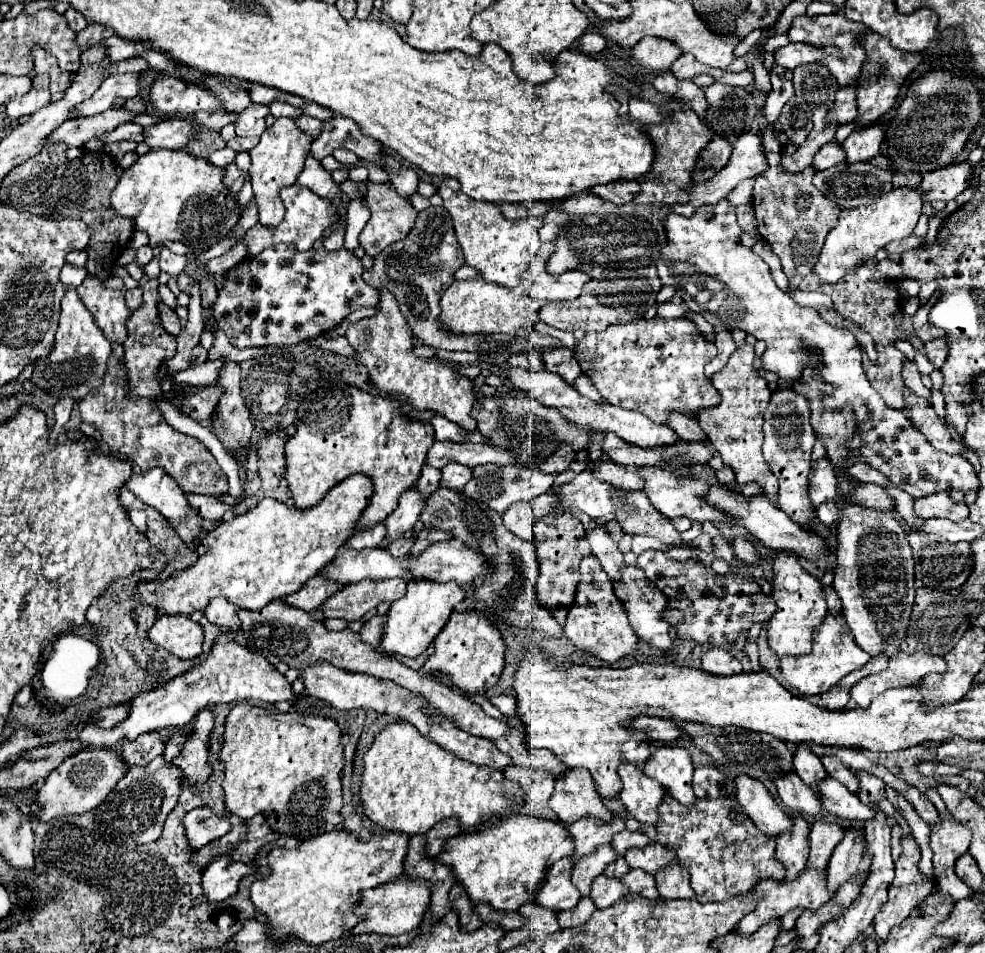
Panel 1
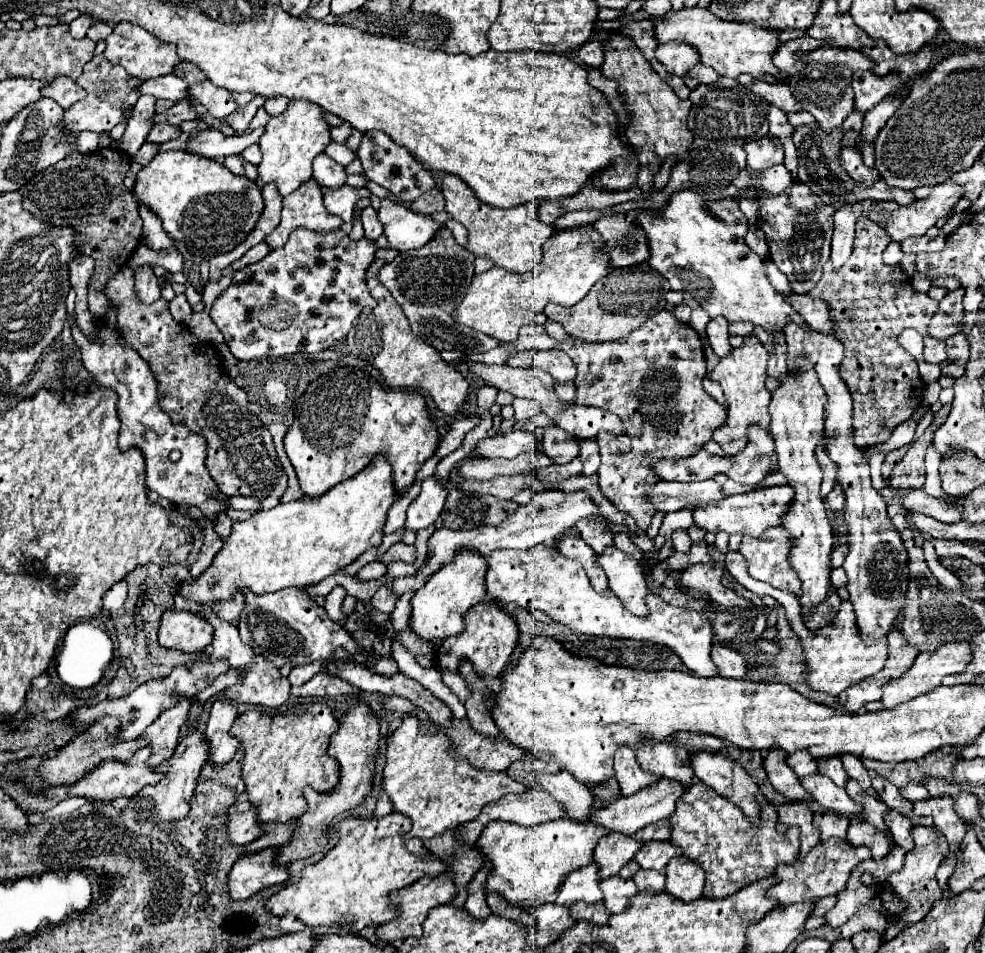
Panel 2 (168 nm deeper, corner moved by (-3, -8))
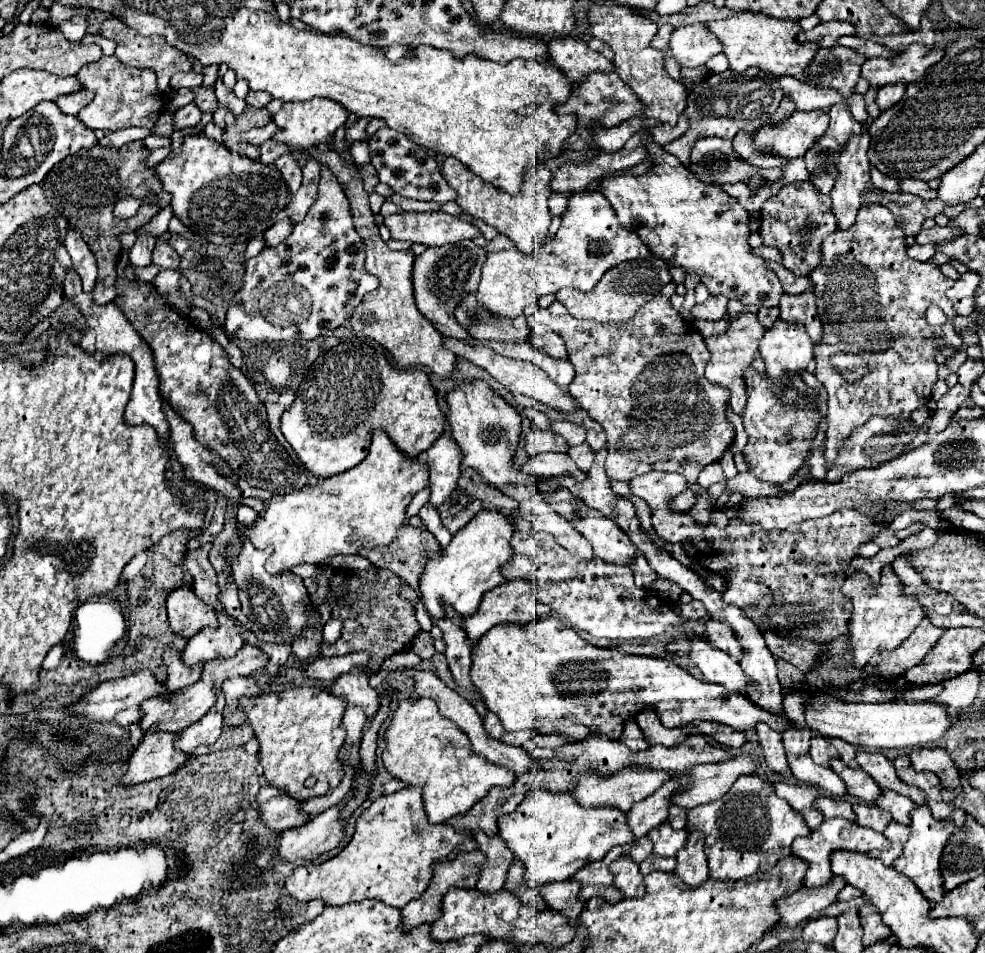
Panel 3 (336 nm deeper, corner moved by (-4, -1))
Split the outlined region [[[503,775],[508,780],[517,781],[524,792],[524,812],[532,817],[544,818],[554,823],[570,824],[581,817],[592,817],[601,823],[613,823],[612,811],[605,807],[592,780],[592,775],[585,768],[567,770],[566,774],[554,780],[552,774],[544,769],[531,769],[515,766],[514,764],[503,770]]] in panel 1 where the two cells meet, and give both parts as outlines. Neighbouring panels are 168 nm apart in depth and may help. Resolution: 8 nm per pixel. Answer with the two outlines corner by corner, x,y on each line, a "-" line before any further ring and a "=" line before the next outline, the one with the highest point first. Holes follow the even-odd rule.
515,766
503,770
508,780
517,781
524,792
524,812
532,817
544,818
554,823
561,822
555,811
549,807
549,799
554,793
556,780
544,769
531,769
=
585,768
567,770
566,774
556,780
549,807
563,824
587,816
601,823
614,822
612,811
602,803
592,775

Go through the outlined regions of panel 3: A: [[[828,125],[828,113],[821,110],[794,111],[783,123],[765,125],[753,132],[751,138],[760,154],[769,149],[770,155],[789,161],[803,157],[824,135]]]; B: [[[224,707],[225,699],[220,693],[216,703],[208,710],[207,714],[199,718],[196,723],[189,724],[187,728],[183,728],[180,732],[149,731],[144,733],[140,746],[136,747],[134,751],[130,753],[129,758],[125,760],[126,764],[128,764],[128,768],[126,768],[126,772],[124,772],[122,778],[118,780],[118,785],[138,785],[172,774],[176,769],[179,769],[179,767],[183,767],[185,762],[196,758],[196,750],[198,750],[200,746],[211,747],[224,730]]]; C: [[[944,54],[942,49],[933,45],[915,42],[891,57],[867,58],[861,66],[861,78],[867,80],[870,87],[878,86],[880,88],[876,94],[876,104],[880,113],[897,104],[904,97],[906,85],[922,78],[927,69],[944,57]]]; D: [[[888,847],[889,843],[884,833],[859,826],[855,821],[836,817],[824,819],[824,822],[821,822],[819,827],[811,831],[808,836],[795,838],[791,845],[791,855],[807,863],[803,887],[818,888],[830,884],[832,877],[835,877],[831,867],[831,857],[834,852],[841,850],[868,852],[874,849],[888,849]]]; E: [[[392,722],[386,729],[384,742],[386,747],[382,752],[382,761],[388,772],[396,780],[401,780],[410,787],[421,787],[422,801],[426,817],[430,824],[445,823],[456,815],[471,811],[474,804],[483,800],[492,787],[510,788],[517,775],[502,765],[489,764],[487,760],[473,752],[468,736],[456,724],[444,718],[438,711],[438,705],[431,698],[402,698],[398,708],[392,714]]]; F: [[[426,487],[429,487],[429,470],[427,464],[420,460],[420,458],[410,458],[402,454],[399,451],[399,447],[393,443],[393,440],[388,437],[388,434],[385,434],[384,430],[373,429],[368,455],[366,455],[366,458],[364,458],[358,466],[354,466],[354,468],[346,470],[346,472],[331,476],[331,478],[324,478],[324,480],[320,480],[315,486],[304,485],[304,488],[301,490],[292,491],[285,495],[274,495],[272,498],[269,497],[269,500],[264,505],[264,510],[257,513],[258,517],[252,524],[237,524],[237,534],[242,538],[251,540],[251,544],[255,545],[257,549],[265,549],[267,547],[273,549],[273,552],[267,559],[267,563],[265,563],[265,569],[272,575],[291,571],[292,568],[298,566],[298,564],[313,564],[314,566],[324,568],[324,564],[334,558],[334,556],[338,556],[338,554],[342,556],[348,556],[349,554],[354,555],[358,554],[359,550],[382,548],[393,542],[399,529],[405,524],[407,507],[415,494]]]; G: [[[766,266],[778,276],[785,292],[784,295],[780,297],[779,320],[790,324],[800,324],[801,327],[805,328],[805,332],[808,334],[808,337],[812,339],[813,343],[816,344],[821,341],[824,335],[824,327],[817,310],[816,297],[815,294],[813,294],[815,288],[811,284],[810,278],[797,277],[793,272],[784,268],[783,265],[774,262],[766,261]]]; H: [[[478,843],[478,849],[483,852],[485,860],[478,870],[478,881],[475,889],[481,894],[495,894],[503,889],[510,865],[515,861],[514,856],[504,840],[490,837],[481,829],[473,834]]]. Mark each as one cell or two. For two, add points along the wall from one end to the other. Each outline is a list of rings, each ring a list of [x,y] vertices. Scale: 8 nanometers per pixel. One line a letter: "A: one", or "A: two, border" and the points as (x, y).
A: one
B: two, border (177, 733), (174, 747), (183, 751), (191, 758)
C: two, border (907, 84), (904, 81), (897, 81), (879, 87)
D: one
E: one
F: one
G: two, border (812, 291), (809, 289), (797, 295), (789, 292), (785, 293)
H: one

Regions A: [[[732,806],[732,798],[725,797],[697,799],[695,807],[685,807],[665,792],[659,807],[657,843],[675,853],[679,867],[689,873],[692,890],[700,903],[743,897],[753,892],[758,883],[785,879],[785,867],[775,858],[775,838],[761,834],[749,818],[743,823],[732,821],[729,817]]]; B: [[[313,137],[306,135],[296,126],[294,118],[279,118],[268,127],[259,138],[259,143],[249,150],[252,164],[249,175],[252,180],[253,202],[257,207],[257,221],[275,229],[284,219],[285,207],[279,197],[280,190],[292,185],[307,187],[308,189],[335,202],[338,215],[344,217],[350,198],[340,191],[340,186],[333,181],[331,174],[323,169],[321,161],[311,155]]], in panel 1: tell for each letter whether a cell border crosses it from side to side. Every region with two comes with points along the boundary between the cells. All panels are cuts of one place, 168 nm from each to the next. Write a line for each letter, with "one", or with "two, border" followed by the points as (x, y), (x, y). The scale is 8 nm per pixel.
A: one
B: two, border (310, 154), (305, 157), (303, 167), (296, 177), (295, 184)

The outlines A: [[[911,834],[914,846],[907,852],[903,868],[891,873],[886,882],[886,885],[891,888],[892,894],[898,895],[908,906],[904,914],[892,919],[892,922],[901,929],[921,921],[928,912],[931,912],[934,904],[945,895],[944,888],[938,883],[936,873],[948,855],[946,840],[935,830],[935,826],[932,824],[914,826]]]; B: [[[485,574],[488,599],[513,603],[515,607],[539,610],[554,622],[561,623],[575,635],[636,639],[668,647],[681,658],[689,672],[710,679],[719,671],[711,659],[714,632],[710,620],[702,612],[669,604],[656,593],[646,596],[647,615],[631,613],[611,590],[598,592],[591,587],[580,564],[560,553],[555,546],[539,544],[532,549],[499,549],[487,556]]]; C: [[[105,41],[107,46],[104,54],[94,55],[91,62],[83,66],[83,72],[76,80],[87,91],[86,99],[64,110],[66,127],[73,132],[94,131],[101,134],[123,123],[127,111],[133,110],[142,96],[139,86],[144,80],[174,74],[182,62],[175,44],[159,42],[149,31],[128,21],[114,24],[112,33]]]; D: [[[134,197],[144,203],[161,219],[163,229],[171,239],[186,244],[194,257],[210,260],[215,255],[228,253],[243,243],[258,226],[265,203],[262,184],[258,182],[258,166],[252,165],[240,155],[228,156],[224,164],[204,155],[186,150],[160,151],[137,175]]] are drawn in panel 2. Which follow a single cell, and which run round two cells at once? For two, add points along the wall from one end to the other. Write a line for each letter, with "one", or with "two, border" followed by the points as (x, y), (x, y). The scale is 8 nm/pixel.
A: one
B: one
C: two, border (103, 55), (111, 62), (122, 66), (131, 75), (143, 80)
D: two, border (224, 163), (232, 172), (243, 174), (257, 182)

